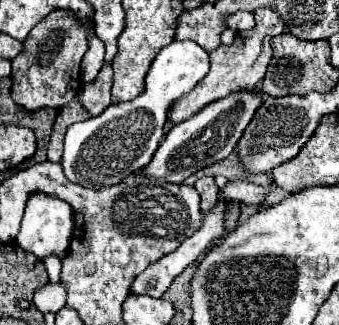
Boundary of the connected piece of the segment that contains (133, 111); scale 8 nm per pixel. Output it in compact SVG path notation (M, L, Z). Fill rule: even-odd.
M174 39L170 45L166 45L156 55L154 63L150 65L150 71L146 75L146 91L142 95L138 95L134 101L128 101L128 103L110 105L102 115L90 117L86 121L80 121L80 123L74 123L68 127L66 139L64 139L64 155L60 161L60 165L64 167L64 175L72 183L78 183L82 187L100 189L100 187L116 185L118 181L122 181L122 177L128 177L130 173L140 171L144 165L148 165L152 161L152 155L158 149L160 137L164 135L166 115L168 115L172 101L186 95L188 91L192 91L196 87L196 83L206 77L206 73L208 73L208 53L194 41L176 41Z

